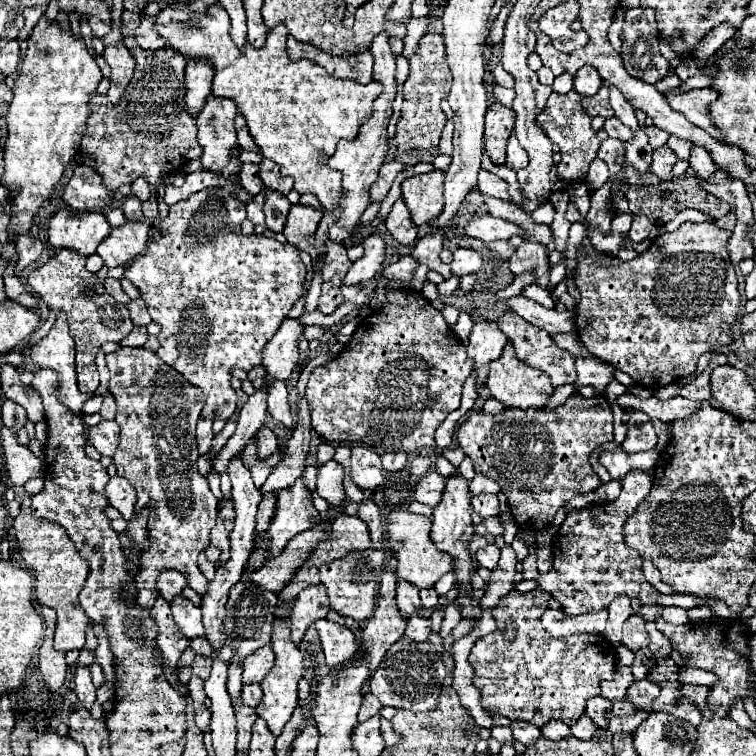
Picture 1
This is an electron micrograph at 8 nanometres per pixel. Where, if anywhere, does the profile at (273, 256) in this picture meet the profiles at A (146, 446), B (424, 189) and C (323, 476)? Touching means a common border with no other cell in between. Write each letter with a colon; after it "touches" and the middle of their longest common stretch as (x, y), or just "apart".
A: touches (185, 378)
B: apart
C: apart

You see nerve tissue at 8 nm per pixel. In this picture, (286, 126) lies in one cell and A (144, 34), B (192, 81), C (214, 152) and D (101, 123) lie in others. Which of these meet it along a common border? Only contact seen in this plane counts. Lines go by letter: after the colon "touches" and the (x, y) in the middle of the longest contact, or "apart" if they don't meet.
A: touches (159, 34)
B: touches (210, 67)
C: touches (226, 97)
D: touches (177, 53)

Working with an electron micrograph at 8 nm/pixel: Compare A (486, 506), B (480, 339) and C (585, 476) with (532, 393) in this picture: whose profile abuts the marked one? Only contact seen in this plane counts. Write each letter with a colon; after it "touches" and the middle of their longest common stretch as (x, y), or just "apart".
A: apart
B: touches (490, 362)
C: touches (526, 408)

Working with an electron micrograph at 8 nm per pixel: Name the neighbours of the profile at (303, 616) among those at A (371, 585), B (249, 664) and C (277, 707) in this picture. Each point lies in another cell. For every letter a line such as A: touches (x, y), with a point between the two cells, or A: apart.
A: touches (326, 593)
B: apart
C: touches (290, 625)

